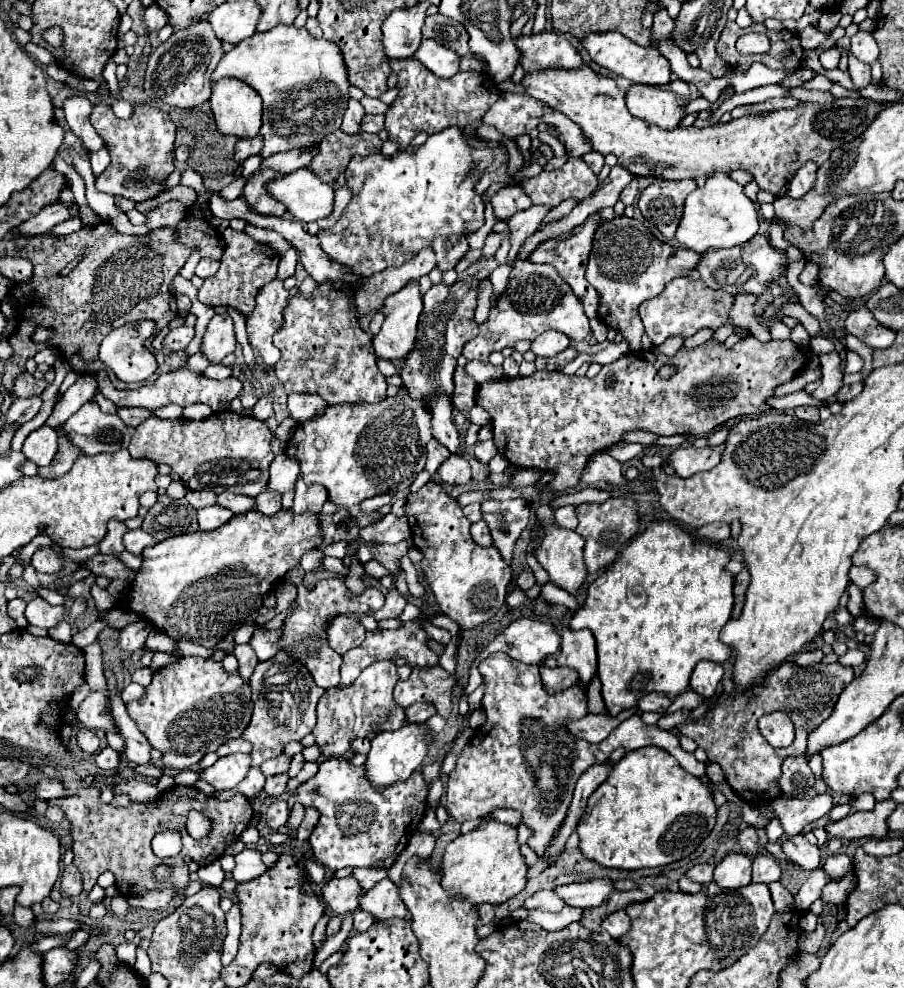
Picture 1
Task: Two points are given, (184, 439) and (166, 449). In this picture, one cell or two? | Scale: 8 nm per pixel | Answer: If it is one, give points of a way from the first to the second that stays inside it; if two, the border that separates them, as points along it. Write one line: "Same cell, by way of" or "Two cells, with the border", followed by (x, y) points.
Same cell, by way of (180, 449)

